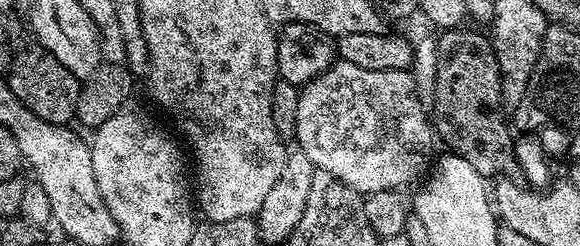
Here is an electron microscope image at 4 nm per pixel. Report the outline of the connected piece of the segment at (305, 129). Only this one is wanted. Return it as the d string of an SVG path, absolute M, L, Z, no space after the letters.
M337 59L325 73L320 73L300 89L298 127L294 138L295 144L300 144L297 145L299 152L305 153L317 169L334 175L361 195L387 189L403 190L411 181L419 182L434 157L432 137L434 141L429 114L407 69L366 71L366 67L354 67L354 63Z

